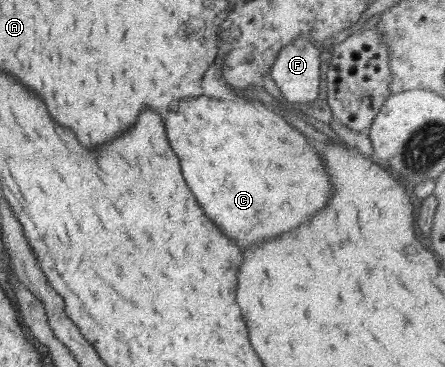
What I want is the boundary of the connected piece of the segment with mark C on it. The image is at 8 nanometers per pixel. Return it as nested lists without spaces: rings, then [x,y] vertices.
[[[204,94],[184,99],[166,113],[164,127],[168,141],[180,159],[182,175],[202,209],[228,237],[244,247],[298,227],[320,211],[330,197],[330,179],[316,145],[306,141],[306,136],[286,122],[281,113],[253,97],[247,97],[245,103],[218,100]]]

